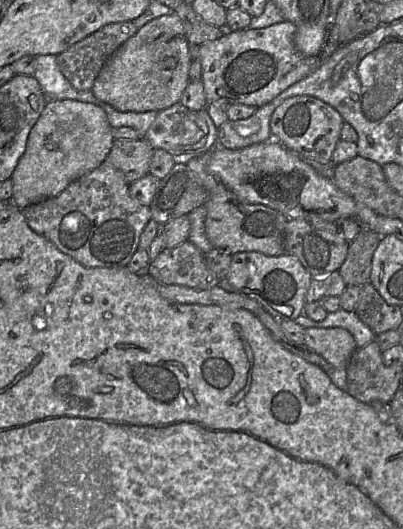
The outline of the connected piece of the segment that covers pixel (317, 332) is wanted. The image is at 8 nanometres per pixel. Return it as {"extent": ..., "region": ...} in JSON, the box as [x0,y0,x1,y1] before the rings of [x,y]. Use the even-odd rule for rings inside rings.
{"extent":[303,328,357,368],"region":[[[306,328],[303,346],[335,368],[345,368],[357,350],[353,336],[344,328]]]}

